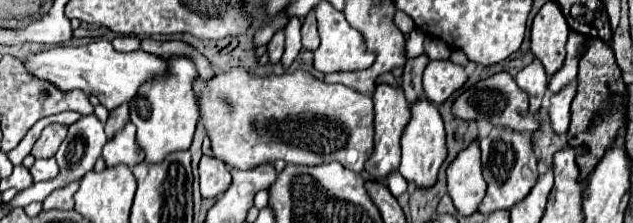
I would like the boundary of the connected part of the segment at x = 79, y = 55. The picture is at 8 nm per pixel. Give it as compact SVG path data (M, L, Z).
M98 39L78 47L60 45L56 49L32 55L24 59L24 63L32 75L54 83L62 91L82 89L84 93L96 95L106 109L116 109L122 103L130 103L136 97L140 85L144 85L150 79L168 75L168 61L164 57L146 53L142 49L118 53L116 49L112 49L112 43L108 39Z

